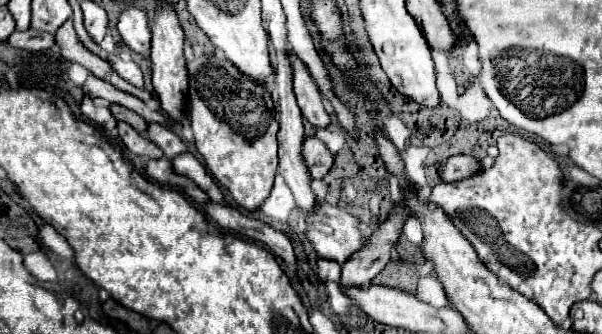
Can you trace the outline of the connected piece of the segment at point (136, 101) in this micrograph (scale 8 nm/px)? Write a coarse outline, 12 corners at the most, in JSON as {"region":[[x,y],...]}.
{"region":[[88,76],[84,96],[134,110],[148,122],[166,124],[160,112],[100,78]]}

